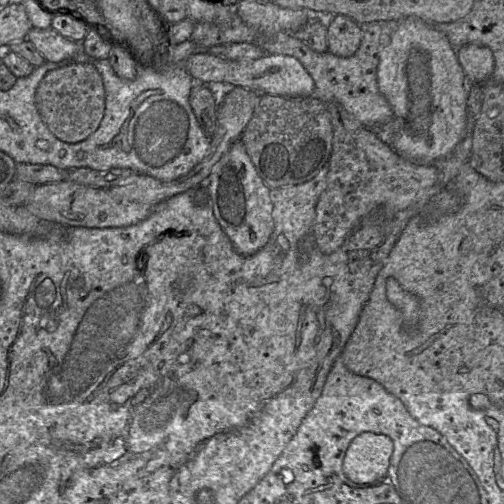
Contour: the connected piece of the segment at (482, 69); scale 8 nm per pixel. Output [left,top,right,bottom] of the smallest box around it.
[457,44,495,83]

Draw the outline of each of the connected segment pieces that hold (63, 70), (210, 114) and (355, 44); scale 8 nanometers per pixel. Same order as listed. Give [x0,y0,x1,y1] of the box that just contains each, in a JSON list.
[[35,63,105,144],[189,83,218,138],[327,14,362,57]]

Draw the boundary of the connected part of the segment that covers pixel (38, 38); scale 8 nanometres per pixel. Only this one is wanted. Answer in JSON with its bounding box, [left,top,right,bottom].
[26,27,80,62]

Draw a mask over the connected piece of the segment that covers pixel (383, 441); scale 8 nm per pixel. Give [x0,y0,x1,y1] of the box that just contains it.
[343,432,393,485]

